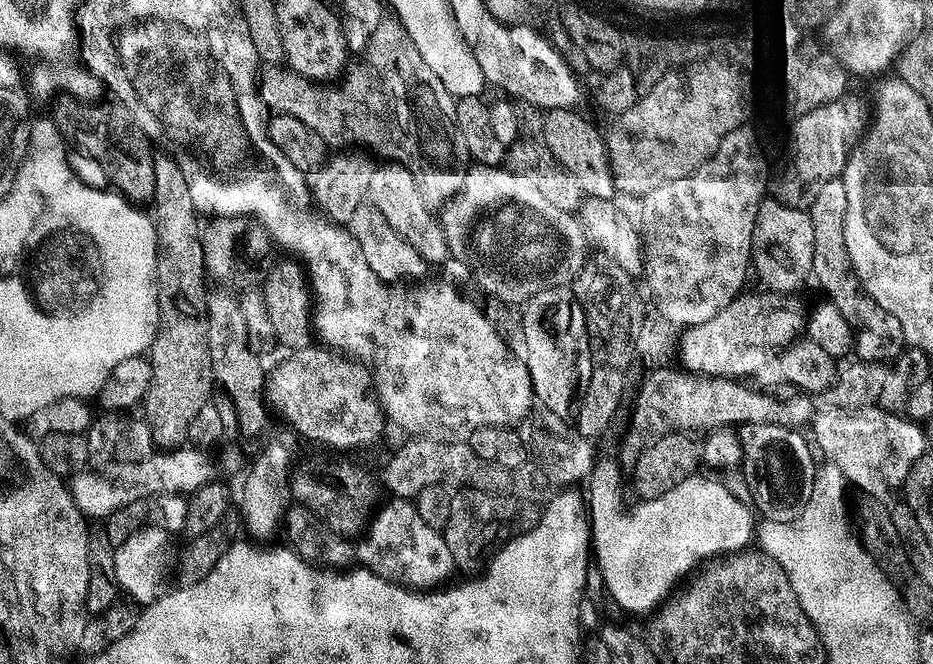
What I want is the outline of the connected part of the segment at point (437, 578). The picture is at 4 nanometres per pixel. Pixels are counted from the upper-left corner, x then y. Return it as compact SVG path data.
M392 498L389 501L385 508L375 509L363 533L364 541L356 548L360 555L359 563L403 588L432 590L443 585L449 579L447 576L458 568L450 554L450 546L446 546L443 531L426 526L411 499Z

